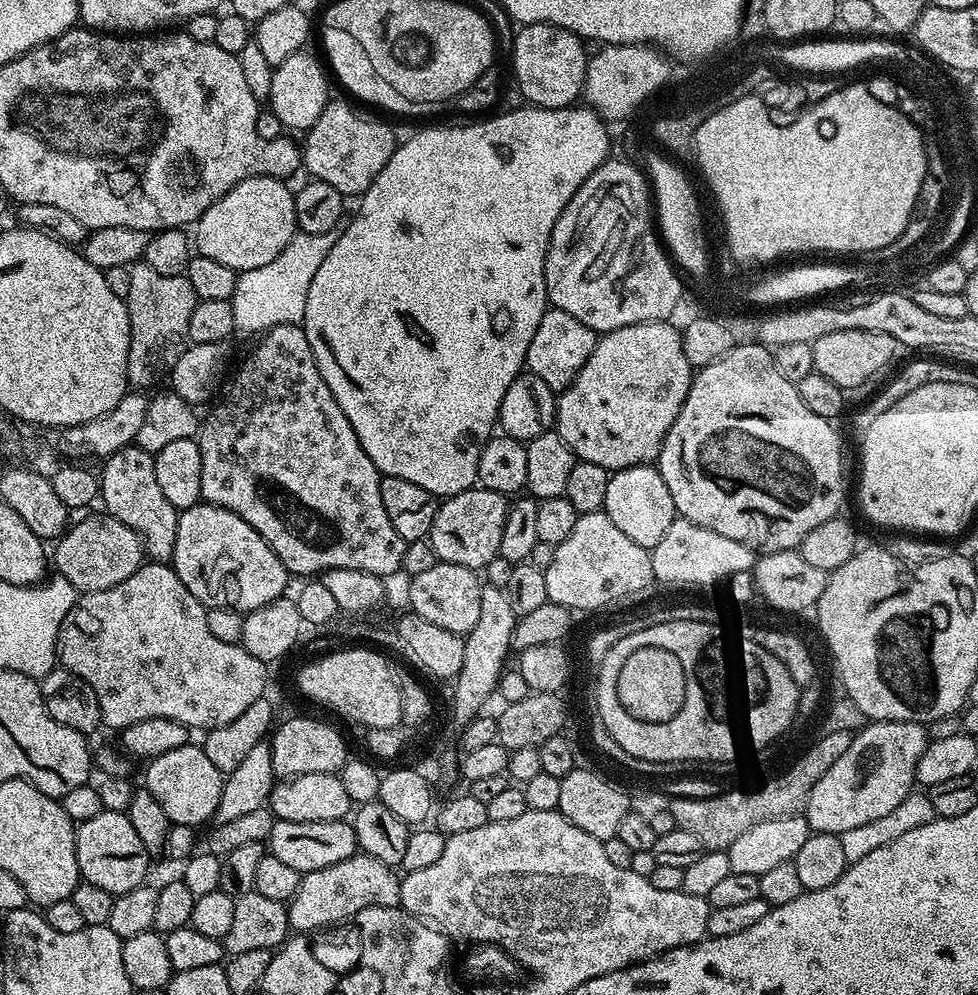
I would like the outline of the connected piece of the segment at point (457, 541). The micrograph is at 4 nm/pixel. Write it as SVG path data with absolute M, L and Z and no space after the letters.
M473 486L465 492L447 497L434 514L426 539L434 546L434 554L441 564L457 564L482 570L497 556L502 542L502 526L510 500L503 492Z

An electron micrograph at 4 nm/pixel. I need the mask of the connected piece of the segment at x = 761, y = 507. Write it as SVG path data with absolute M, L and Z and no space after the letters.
M740 342L722 358L718 358L718 362L710 362L693 375L686 402L678 418L674 418L674 426L670 426L660 447L658 467L662 474L662 482L666 482L670 498L674 498L674 506L683 519L698 526L706 526L706 530L714 530L714 534L726 534L726 538L734 538L760 554L786 552L800 545L806 534L814 530L814 526L822 526L822 522L838 515L840 507L844 504L844 448L840 445L836 426L831 420L818 418L818 414L813 414L806 407L806 402L802 402L795 383L781 374L776 365L775 355L765 345Z

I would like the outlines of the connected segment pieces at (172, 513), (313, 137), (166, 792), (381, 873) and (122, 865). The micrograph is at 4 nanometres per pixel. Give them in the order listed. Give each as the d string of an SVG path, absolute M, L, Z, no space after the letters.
M135 446L118 450L103 461L104 469L99 469L99 499L104 500L103 511L107 515L118 518L126 526L137 532L144 543L147 559L152 562L171 561L174 554L174 542L178 534L178 510L170 506L166 494L162 494L158 486L158 478L154 474L153 453Z
M329 99L327 106L318 114L318 122L314 122L312 128L307 129L305 140L302 140L302 168L313 180L330 182L334 190L344 193L345 197L356 198L368 189L382 174L382 166L390 162L390 154L394 154L398 143L398 136L392 133L392 128L388 124L383 124L380 120L371 120L368 116L359 116L350 105L344 100Z
M189 742L178 749L169 750L160 757L154 757L147 761L148 769L144 772L143 787L147 788L150 794L154 794L154 799L162 806L162 810L166 810L166 818L172 824L191 824L193 826L201 826L207 820L211 821L215 817L218 810L218 802L222 798L222 786L224 785L225 773L218 770L218 766L214 766L214 762L210 762L210 758L206 758L203 747L197 746L195 743Z
M357 854L346 858L346 862L334 862L334 866L326 866L326 870L303 873L298 890L287 901L291 931L296 934L316 934L341 922L351 921L348 920L351 916L352 919L359 917L360 912L370 906L397 907L400 903L401 877L392 872L395 872L393 865Z
M99 812L94 814L94 818L79 824L76 829L76 853L78 854L78 870L83 883L102 886L102 890L106 890L112 896L126 894L130 890L141 887L147 881L144 879L148 876L150 854L146 846L142 846L134 826L130 826L130 818L123 812Z

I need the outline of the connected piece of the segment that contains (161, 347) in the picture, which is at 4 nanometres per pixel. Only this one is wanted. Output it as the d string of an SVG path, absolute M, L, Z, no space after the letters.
M143 262L128 268L130 294L126 298L130 318L130 350L128 382L133 389L148 390L151 384L167 377L189 343L190 314L194 314L197 298L187 275L158 274Z

